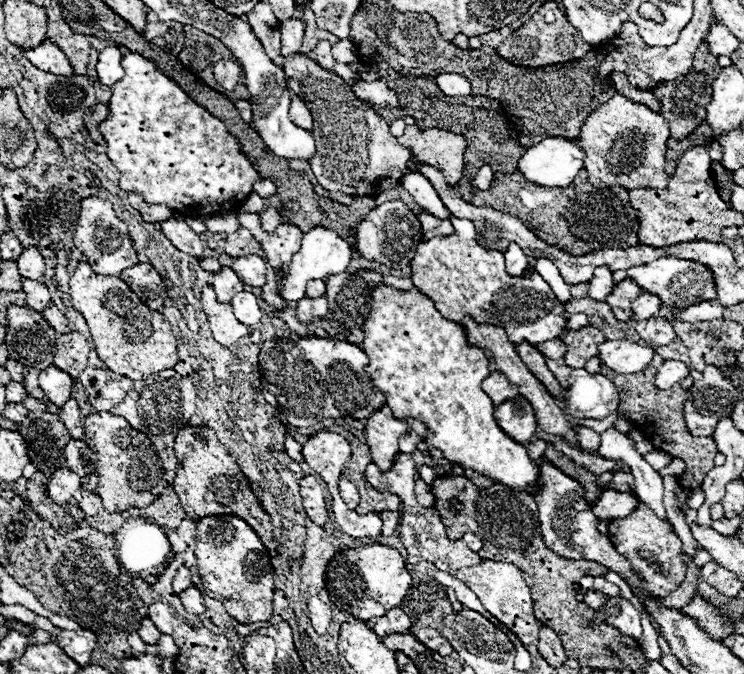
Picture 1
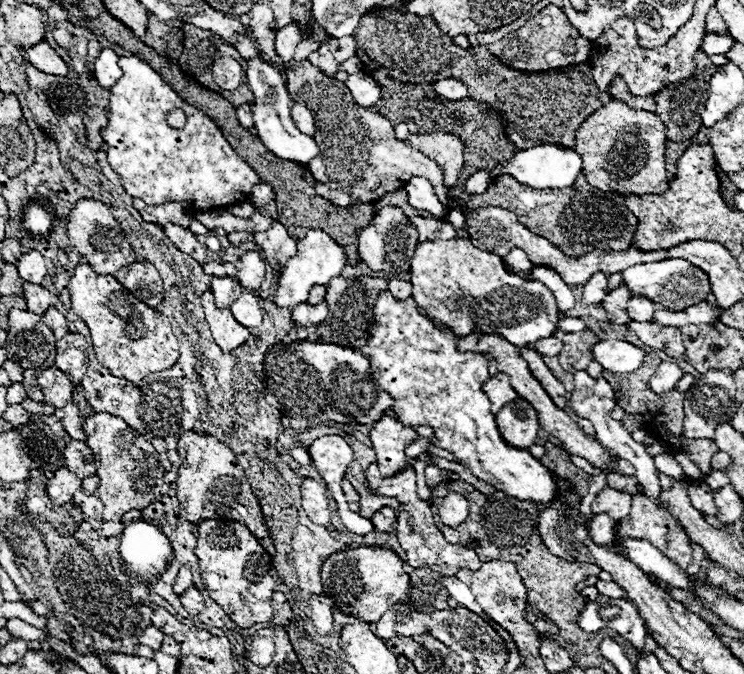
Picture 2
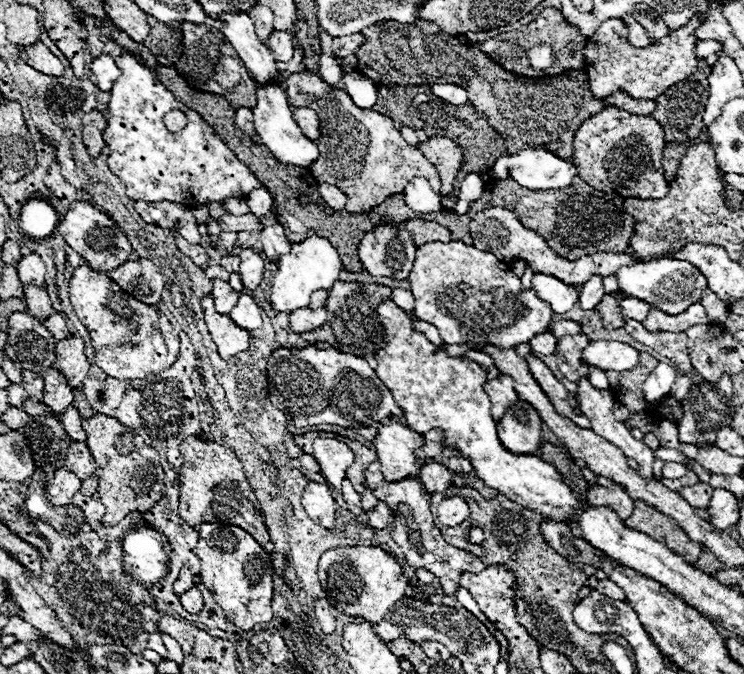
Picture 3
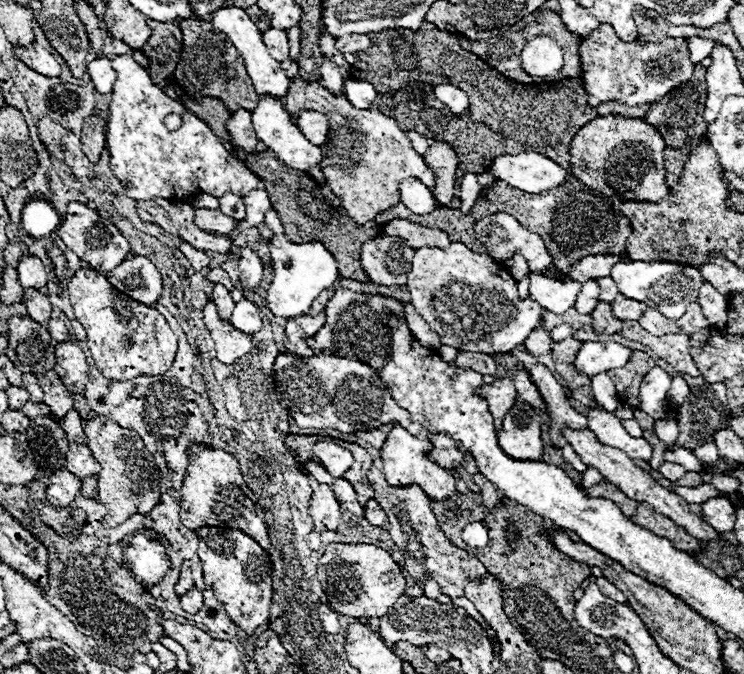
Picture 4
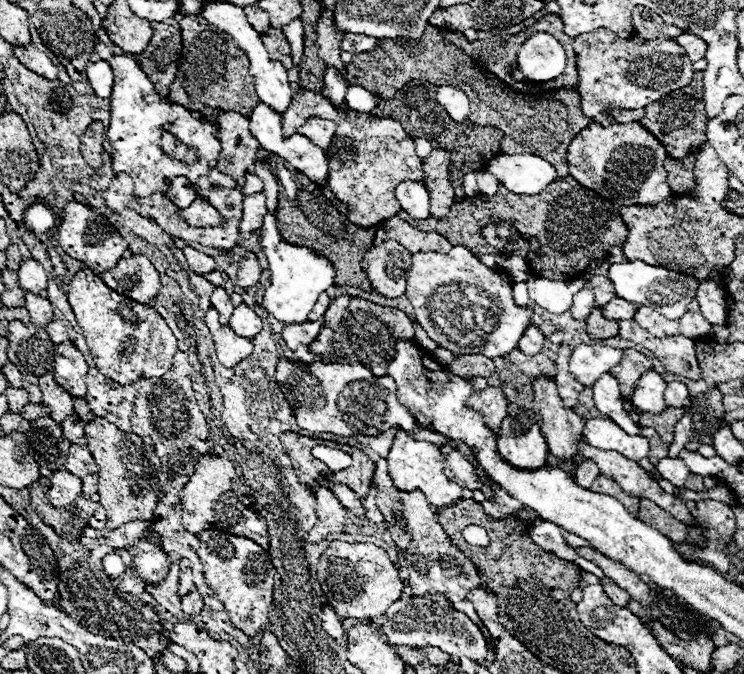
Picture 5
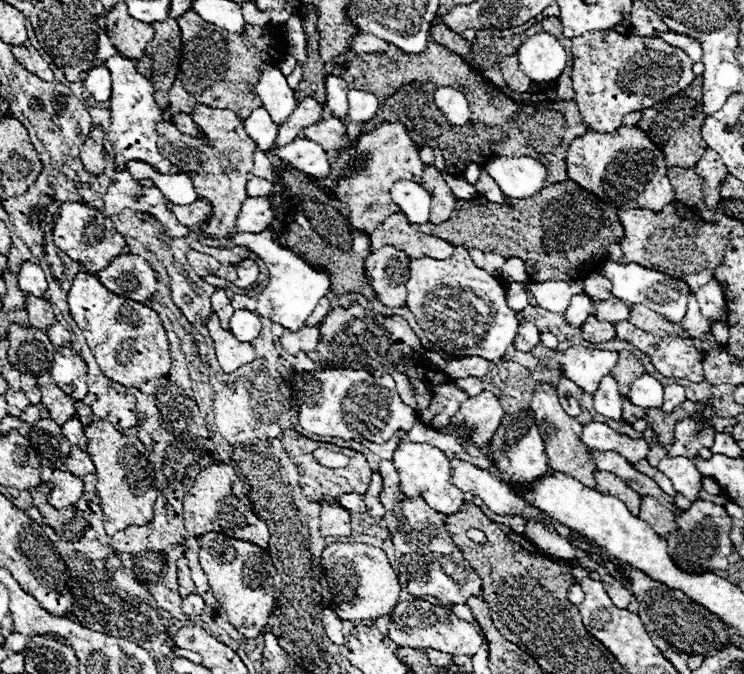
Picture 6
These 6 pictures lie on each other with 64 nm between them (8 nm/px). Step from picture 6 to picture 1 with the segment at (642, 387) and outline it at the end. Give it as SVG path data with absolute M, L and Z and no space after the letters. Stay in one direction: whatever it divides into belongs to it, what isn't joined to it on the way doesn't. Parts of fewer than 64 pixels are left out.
M664 360L664 364L660 366L660 370L656 372L656 380L654 386L660 390L668 390L674 384L678 384L682 378L686 378L690 372L686 368L686 364L678 362L678 360Z

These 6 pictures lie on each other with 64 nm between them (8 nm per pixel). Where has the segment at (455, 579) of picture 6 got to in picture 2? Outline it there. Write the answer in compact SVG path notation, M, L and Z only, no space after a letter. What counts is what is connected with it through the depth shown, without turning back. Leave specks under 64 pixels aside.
M370 464L366 470L366 482L368 488L376 494L376 496L392 496L400 502L400 512L396 512L396 538L398 544L402 546L402 550L408 556L408 564L412 568L420 568L420 566L430 566L432 570L436 570L442 576L456 576L458 570L468 568L468 570L478 570L482 568L482 562L478 558L476 552L460 546L460 544L448 544L442 536L442 532L436 528L434 518L432 518L432 508L430 502L420 500L418 498L418 488L416 488L416 472L412 466L408 466L404 472L400 472L400 476L392 476L392 478L382 478L378 472L378 464Z

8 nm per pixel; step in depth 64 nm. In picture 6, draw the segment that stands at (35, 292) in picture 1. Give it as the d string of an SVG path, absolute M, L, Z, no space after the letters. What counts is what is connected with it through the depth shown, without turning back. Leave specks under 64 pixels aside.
M26 294L26 312L30 316L30 326L40 328L44 332L56 322L50 302L46 302L44 298L36 298L32 294Z

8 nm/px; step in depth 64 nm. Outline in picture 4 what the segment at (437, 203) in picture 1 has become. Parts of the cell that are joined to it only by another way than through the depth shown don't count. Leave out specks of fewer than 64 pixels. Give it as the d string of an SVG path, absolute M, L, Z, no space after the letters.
M404 180L400 184L400 202L414 214L424 216L436 208L436 200L432 192L420 180Z

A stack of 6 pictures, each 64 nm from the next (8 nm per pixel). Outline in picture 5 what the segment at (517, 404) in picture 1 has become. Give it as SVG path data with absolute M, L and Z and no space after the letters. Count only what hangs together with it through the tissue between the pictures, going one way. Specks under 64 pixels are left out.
M512 404L510 410L508 410L508 416L502 420L500 432L496 434L496 450L500 450L500 458L504 462L508 460L508 464L514 466L514 468L520 468L520 470L540 470L540 468L544 468L548 448L546 448L546 440L540 432L536 412L530 410L530 408Z

